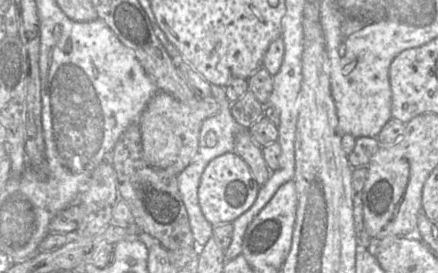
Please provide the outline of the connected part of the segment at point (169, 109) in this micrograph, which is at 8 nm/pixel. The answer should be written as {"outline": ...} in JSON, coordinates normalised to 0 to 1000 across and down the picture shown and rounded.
{"outline":[[[361,333],[322,418],[317,458],[333,590],[349,612],[406,637],[443,579],[454,538],[454,487],[468,436],[491,421],[500,381],[486,352],[409,370],[374,333]]]}

